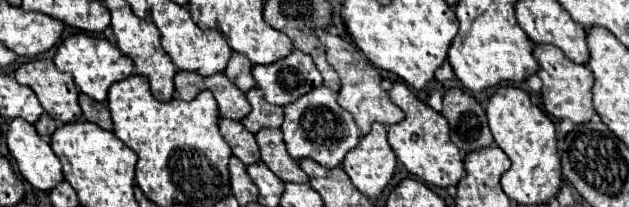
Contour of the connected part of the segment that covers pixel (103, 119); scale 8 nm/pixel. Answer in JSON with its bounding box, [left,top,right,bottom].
[78,94,112,130]

